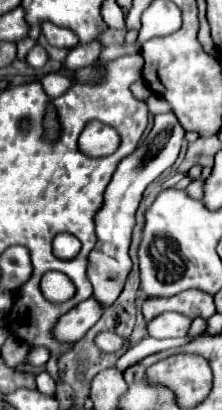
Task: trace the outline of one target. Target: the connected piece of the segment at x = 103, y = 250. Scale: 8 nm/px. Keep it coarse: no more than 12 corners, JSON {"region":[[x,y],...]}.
{"region":[[156,115],[120,161],[96,215],[88,255],[104,309],[132,269],[128,247],[142,193],[178,159],[186,131]]}

